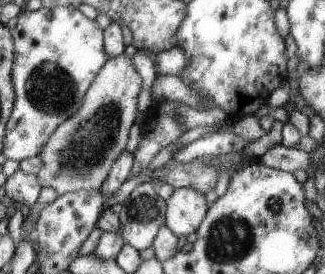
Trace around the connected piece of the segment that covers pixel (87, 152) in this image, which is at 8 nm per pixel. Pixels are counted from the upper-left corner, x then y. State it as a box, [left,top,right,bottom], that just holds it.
[36,53,141,195]

